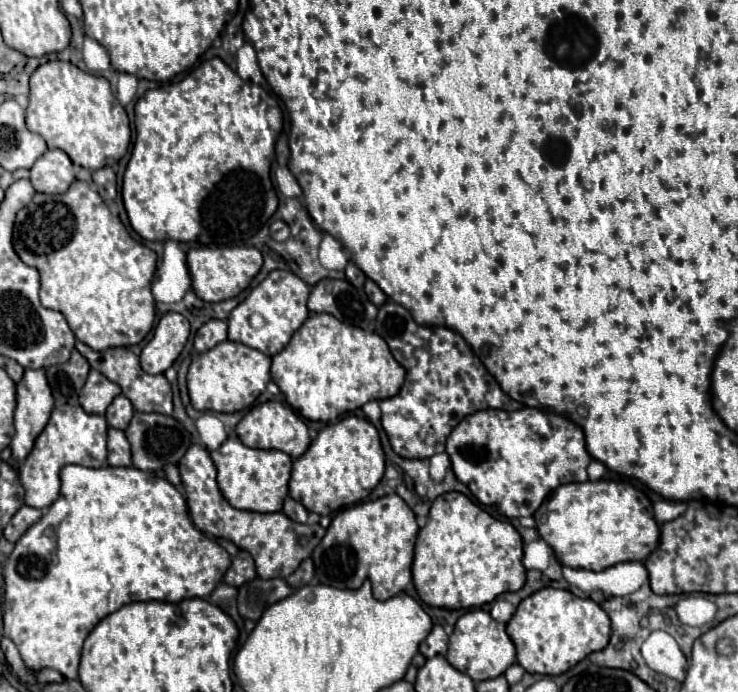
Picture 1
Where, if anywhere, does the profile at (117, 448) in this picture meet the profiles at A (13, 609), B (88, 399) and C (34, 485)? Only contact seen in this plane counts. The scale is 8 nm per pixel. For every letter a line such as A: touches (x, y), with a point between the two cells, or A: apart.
A: touches (118, 466)
B: apart
C: touches (106, 445)

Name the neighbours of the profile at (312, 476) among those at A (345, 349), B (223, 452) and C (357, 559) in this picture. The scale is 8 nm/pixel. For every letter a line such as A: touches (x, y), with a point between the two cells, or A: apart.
A: touches (340, 418)
B: touches (289, 478)
C: touches (348, 506)

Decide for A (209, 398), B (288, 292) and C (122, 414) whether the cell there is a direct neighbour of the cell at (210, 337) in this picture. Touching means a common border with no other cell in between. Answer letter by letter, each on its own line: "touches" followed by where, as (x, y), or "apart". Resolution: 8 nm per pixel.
A: touches (211, 347)
B: touches (227, 329)
C: apart

